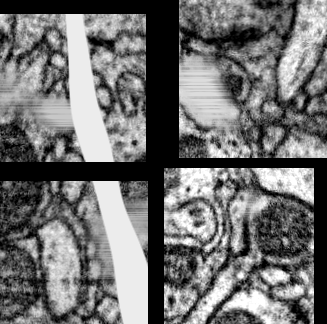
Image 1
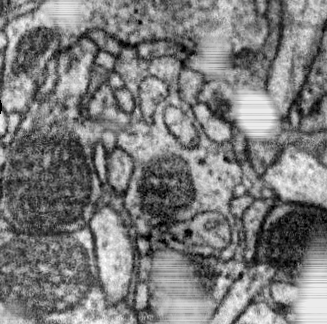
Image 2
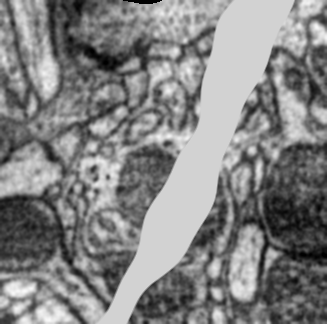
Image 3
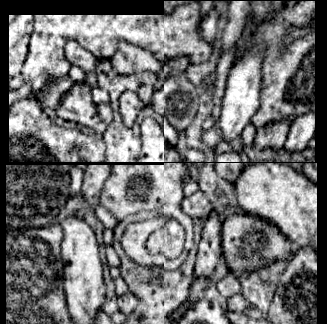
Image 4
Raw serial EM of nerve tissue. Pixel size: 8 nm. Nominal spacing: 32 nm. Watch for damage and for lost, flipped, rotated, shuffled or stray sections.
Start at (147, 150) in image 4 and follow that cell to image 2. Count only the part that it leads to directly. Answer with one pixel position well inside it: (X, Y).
(181, 127)

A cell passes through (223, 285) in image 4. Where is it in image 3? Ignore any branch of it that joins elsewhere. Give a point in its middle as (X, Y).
(19, 288)

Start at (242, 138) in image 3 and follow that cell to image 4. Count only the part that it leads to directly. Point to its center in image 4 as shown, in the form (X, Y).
(76, 106)

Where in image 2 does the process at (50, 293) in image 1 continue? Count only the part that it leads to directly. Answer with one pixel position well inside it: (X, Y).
(115, 252)

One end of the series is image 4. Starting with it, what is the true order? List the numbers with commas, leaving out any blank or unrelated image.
4, 1, 2, 3

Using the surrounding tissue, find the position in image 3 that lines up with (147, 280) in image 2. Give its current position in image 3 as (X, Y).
(212, 298)

